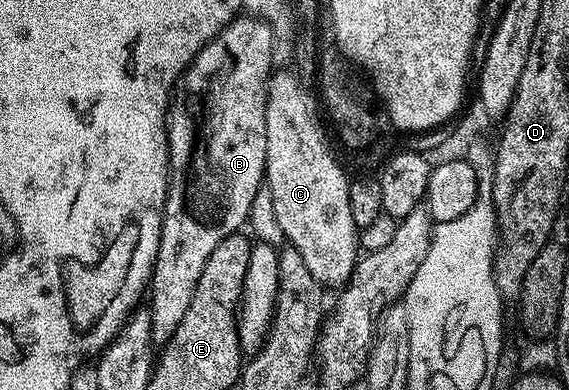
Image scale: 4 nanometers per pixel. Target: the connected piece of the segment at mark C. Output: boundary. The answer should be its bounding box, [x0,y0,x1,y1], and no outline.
[264,73,359,287]

